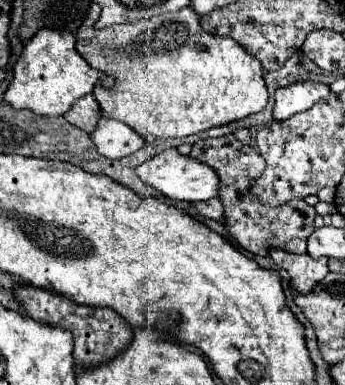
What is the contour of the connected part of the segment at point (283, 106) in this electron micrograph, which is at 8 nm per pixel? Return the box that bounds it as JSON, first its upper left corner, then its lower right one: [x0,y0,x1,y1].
[273,80,329,120]

